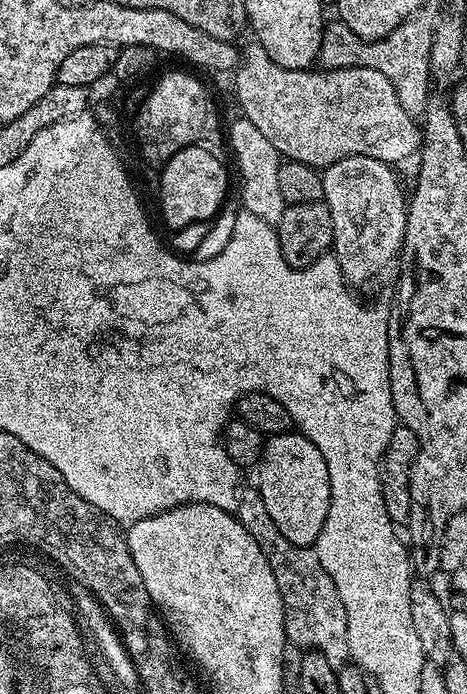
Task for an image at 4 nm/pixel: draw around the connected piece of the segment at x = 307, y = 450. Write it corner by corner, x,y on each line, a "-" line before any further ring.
299,430
271,437
260,455
258,487
262,502
266,502
272,524
294,546
311,549
318,534
324,532
326,514
330,510
330,474
322,450

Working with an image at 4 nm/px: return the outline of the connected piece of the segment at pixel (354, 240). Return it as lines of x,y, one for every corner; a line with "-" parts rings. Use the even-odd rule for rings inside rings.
346,156
323,169
324,198
332,219
332,247
338,266
349,285
364,284
372,280
388,263
397,259
406,234
406,192
400,189
396,176
389,165
365,156

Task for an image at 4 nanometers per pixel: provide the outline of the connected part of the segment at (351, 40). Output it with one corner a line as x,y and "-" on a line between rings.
421,10
410,14
410,18
406,18
406,22
402,22
402,26
398,26
381,40
363,40
358,38
358,34
354,34
354,30
350,30
345,24
329,23
324,29
324,37
320,43
319,67
324,70
330,68
373,68
378,70
378,74
386,74
392,80
394,94
398,94
398,102
402,104
402,110
406,110
411,116
419,117
425,106
428,105
430,95
428,84
430,85
432,80
432,71
428,65
428,59
430,58
430,46
434,42
437,13
428,11

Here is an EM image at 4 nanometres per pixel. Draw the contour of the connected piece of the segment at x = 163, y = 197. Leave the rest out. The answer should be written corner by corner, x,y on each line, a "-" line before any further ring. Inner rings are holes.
192,144
178,150
159,169
160,216
168,228
188,228
191,224
211,221
226,203
228,172
224,164
211,152
211,147

